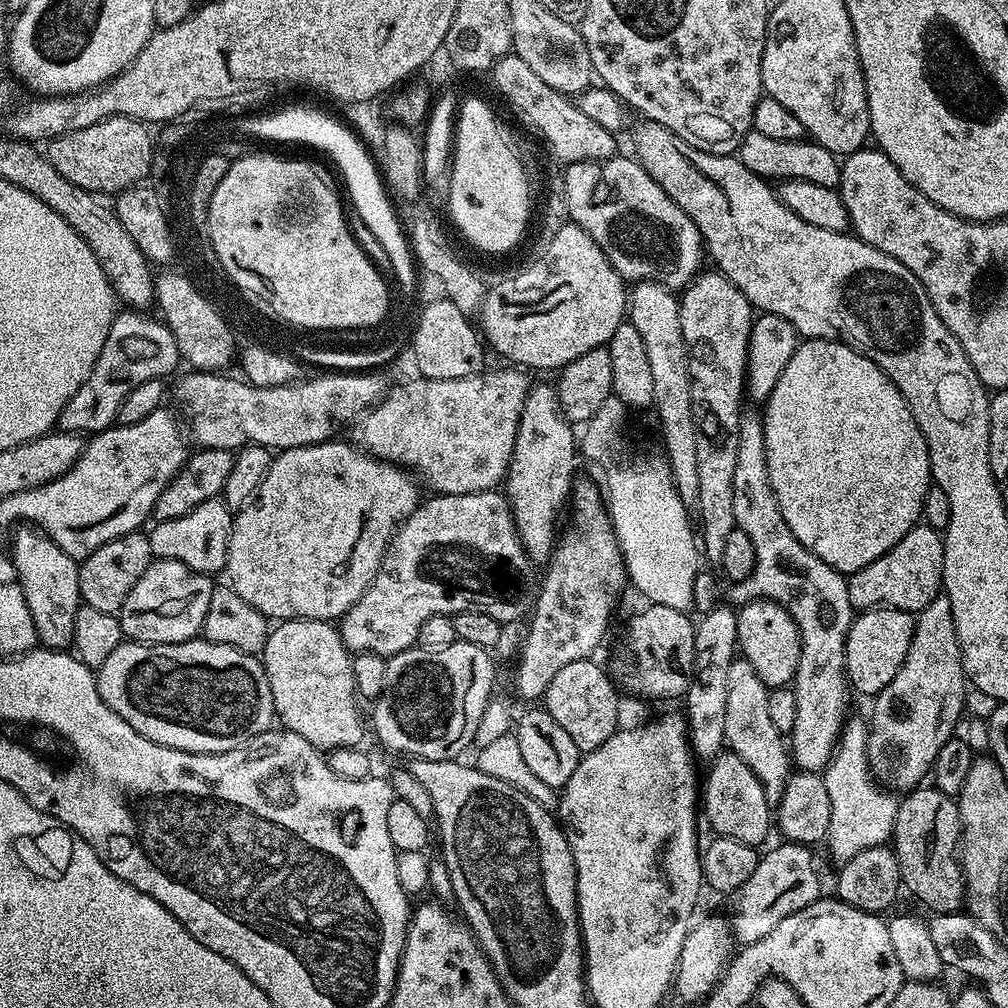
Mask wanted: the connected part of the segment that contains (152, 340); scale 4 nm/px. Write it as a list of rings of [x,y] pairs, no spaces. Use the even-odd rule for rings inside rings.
[[[144,310],[117,311],[114,322],[110,326],[110,334],[106,334],[106,342],[102,346],[102,354],[98,354],[98,362],[90,370],[86,382],[78,386],[78,390],[66,402],[58,421],[59,431],[77,434],[95,434],[104,432],[117,423],[122,402],[134,390],[134,386],[142,386],[147,380],[168,378],[181,363],[178,342],[174,342],[174,334],[170,334],[168,325],[163,319],[156,320]]]

